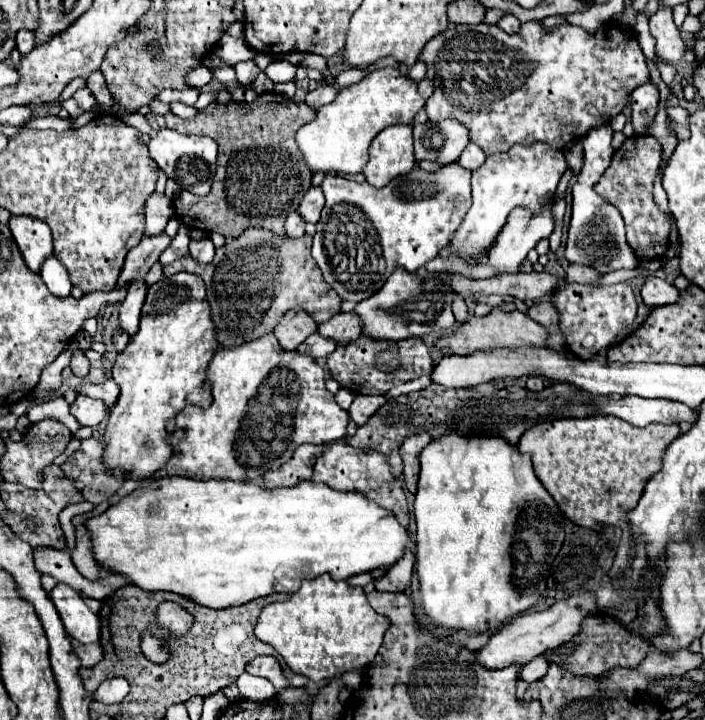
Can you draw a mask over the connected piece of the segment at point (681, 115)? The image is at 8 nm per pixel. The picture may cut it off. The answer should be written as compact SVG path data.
M667 107L667 117L675 125L677 139L689 139L689 111L683 107Z

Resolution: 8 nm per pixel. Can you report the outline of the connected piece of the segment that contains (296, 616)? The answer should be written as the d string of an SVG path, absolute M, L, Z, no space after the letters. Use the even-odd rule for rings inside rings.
M321 575L303 581L301 589L285 603L267 605L255 625L259 641L269 643L285 659L285 663L311 681L327 681L353 669L365 669L383 645L383 635L389 629L389 619L375 613L367 603L361 587L351 587L345 581L333 581Z

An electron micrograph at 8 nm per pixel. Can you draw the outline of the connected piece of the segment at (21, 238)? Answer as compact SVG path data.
M13 215L9 219L9 227L25 257L27 267L37 273L47 255L53 253L51 229L43 221L27 215Z

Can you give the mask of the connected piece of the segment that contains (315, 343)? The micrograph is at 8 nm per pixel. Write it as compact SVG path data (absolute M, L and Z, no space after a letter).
M313 333L313 335L309 335L297 347L297 351L303 353L303 355L311 355L315 359L325 359L331 351L335 351L335 347L337 347L337 341L335 339L327 339L323 335L319 335L319 333Z

